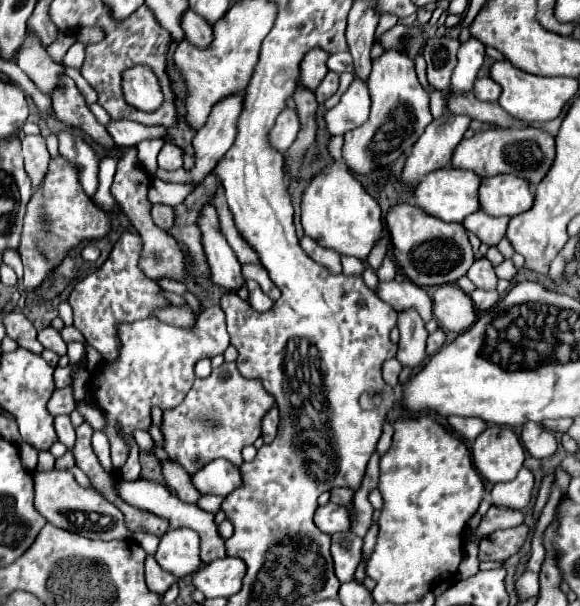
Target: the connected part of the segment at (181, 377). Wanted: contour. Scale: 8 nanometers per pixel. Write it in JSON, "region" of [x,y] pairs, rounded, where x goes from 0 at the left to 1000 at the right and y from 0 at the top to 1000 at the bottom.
{"region":[[[381,503],[350,510],[336,540],[329,543],[295,540],[267,523],[233,533],[202,533],[198,543],[209,566],[205,586],[195,596],[178,596],[157,616],[150,645],[160,652],[164,668],[181,685],[184,701],[178,715],[191,734],[195,771],[209,774],[219,761],[222,734],[205,711],[229,718],[229,708],[257,708],[264,672],[274,672],[278,678],[305,672],[336,629],[336,599],[350,589],[367,592],[371,586],[384,583],[395,573],[395,553],[388,543],[388,517]]]}

